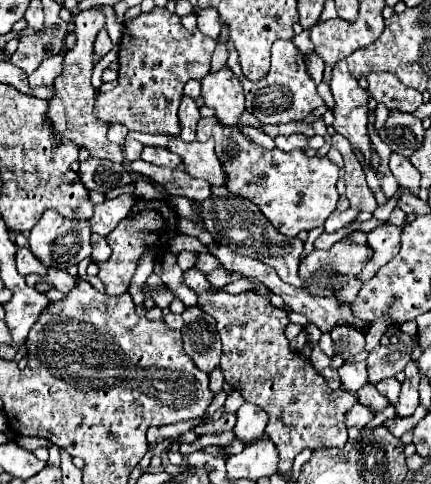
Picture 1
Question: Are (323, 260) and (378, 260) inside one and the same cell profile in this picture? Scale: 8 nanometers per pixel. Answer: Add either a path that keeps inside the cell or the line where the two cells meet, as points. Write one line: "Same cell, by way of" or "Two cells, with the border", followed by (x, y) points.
Two cells, with the border (357, 279), (360, 271), (364, 269), (368, 261), (373, 257), (373, 249), (367, 244)

